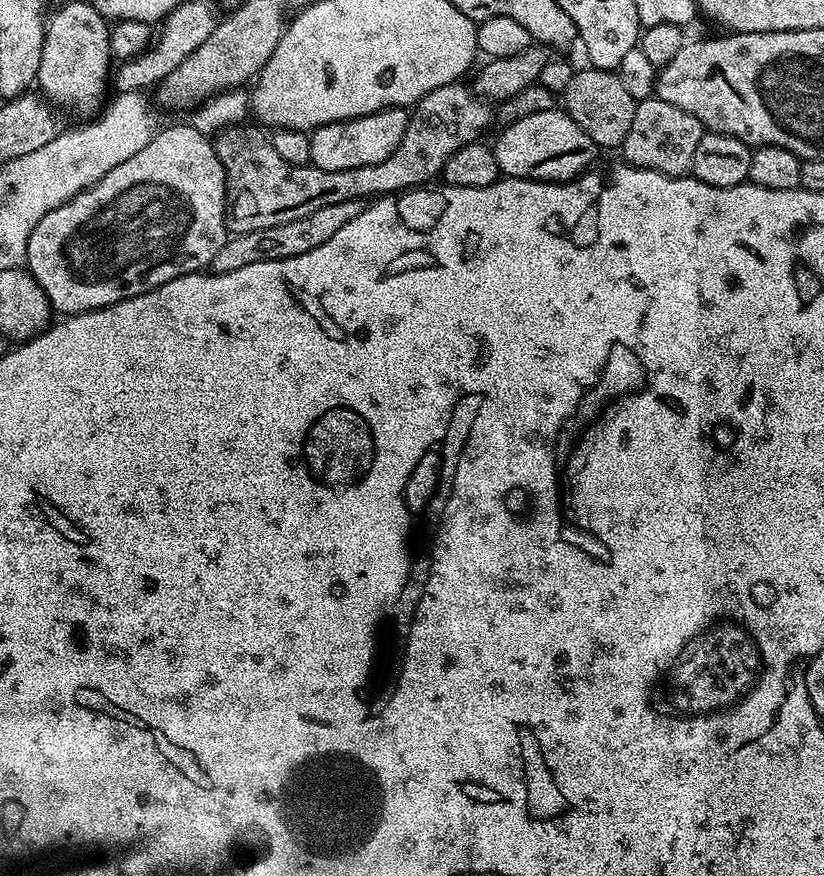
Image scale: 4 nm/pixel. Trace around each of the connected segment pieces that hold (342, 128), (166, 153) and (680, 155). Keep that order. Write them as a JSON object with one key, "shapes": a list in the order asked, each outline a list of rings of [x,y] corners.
{"shapes":[[[[387,108],[362,118],[343,120],[315,129],[310,135],[312,167],[322,170],[354,170],[386,162],[402,142],[410,112],[408,108]]],[[[189,122],[189,124],[172,124],[169,128],[163,128],[161,127],[153,135],[150,142],[146,142],[146,146],[142,146],[142,150],[138,150],[138,154],[134,154],[134,158],[126,158],[126,162],[114,166],[114,170],[107,172],[94,186],[90,186],[84,192],[79,192],[78,195],[70,198],[62,206],[50,210],[50,214],[46,214],[46,218],[42,218],[42,222],[38,222],[38,226],[34,226],[28,243],[26,268],[36,279],[38,286],[42,286],[46,298],[52,303],[53,313],[65,317],[77,316],[83,312],[93,312],[99,308],[122,302],[126,298],[146,294],[179,276],[207,269],[211,265],[212,259],[218,254],[218,250],[222,250],[224,243],[229,240],[228,224],[224,221],[226,174],[222,170],[222,162],[216,153],[215,143],[192,122]]],[[[658,98],[641,99],[634,110],[634,122],[630,125],[630,134],[626,134],[622,145],[623,163],[633,164],[635,168],[658,170],[667,176],[687,176],[691,173],[694,162],[694,149],[702,142],[706,131],[704,125],[694,118],[694,114],[686,114],[686,110],[678,110],[678,106],[670,106],[670,102],[662,102]]]]}

